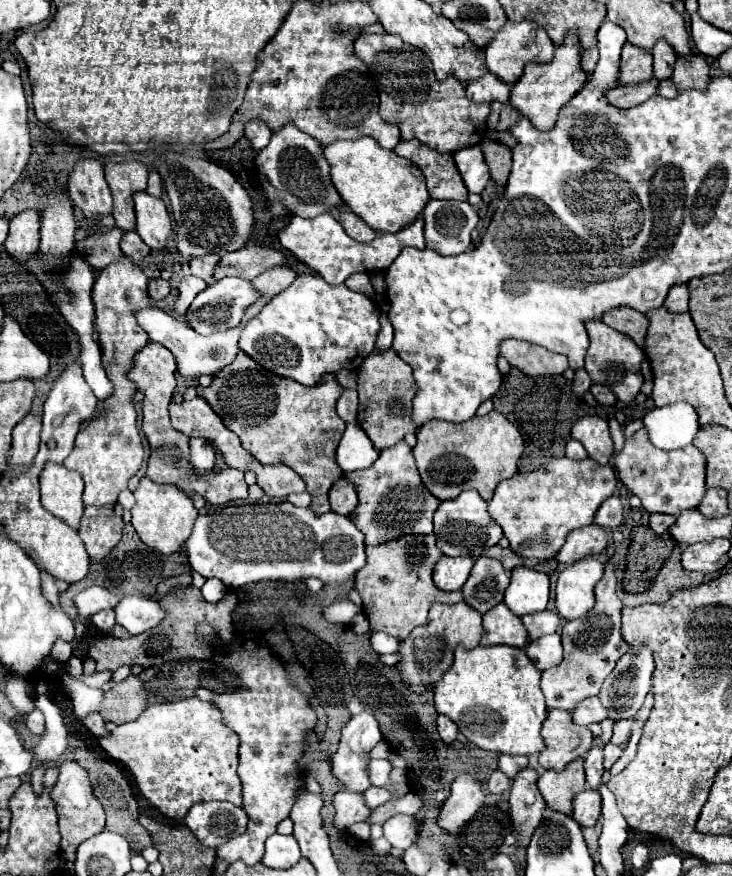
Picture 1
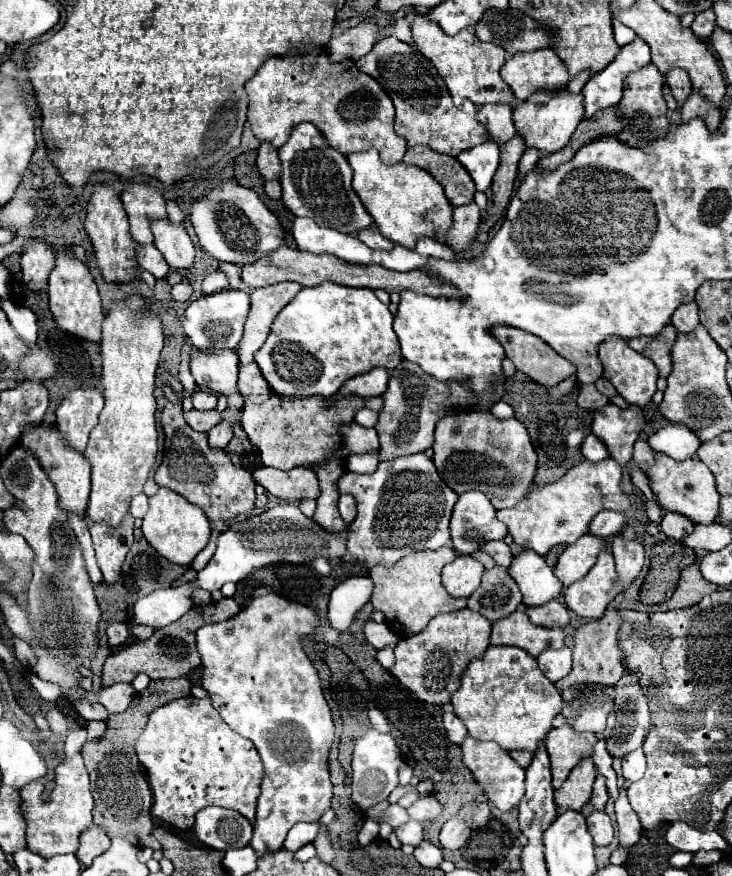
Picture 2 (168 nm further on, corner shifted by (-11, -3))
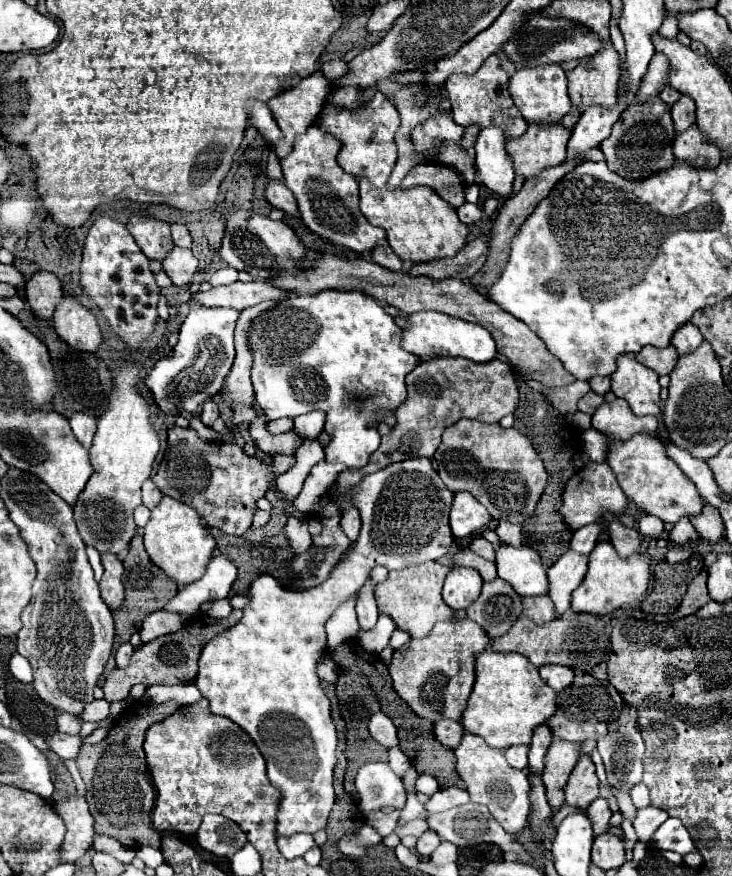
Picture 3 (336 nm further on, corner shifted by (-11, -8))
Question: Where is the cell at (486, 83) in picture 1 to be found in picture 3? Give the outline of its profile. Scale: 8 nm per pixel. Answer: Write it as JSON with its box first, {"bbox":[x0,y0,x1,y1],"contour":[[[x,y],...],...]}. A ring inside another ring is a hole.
{"bbox":[475,126,515,196],"contour":[[[499,126],[481,128],[475,142],[475,168],[489,190],[501,196],[511,194],[515,170],[505,150],[505,134]]]}

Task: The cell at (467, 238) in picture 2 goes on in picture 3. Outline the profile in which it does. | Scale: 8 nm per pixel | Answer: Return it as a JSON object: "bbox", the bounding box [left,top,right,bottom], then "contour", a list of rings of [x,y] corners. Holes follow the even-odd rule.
{"bbox":[457,202,481,224],"contour":[[[465,202],[465,204],[457,210],[457,214],[459,214],[459,220],[461,220],[463,224],[473,224],[473,222],[477,222],[477,220],[481,218],[479,206],[477,206],[477,204],[469,204],[469,202]]]}

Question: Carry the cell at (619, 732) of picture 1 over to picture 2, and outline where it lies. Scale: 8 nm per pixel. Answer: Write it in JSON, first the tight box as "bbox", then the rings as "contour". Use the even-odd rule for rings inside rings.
{"bbox":[623,749,645,781],"contour":[[[641,749],[625,755],[623,759],[623,777],[627,781],[639,781],[645,775],[645,754]]]}

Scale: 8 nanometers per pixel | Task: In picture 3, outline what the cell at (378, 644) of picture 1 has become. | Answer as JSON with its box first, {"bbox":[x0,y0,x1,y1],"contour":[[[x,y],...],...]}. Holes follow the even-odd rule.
{"bbox":[357,582,377,630],"contour":[[[367,582],[361,590],[359,590],[359,600],[357,600],[357,618],[359,618],[359,626],[361,630],[371,630],[377,624],[377,604],[375,604],[375,596],[373,596],[373,586]]]}

